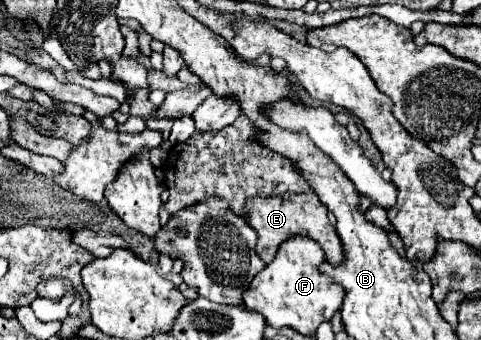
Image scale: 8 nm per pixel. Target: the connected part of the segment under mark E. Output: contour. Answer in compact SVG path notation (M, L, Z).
M302 192L302 194L278 194L278 196L268 196L268 198L254 198L244 204L244 216L246 222L258 232L258 244L256 244L256 254L268 264L274 260L274 254L278 246L288 240L294 234L308 236L316 240L330 264L340 264L342 262L342 242L334 230L334 226L328 222L326 216L326 206L318 202L318 196L314 192Z

